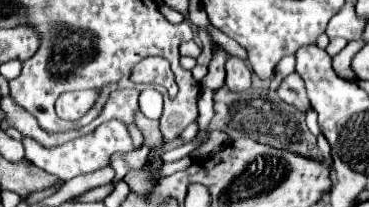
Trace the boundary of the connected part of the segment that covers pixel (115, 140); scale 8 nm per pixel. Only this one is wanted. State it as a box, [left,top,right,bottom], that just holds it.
[21,119,135,181]

